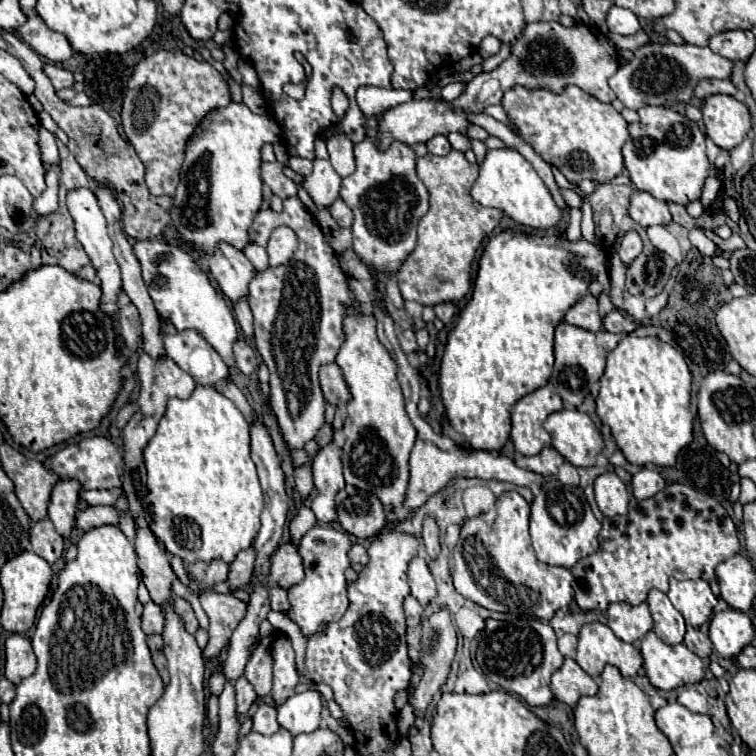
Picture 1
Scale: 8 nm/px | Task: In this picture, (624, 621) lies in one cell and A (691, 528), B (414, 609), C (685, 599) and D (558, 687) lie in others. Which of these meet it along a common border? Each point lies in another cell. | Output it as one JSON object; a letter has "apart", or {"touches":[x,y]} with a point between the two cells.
{"A":{"touches":[625,602]},"B":"apart","C":"apart","D":"apart"}

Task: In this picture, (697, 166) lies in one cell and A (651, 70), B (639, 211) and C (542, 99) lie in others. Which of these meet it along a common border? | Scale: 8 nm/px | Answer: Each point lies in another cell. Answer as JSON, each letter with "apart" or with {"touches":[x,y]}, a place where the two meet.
{"A":{"touches":[653,104]},"B":{"touches":[651,195]},"C":{"touches":[622,146]}}

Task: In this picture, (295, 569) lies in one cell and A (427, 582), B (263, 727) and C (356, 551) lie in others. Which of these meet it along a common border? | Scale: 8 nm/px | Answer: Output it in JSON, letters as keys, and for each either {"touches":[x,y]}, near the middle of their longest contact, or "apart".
{"A":"apart","B":"apart","C":"apart"}

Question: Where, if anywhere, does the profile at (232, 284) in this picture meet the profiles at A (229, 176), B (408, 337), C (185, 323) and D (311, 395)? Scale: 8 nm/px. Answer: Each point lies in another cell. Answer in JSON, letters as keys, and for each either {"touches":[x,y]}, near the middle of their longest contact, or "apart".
{"A":{"touches":[225,242]},"B":"apart","C":{"touches":[219,289]},"D":{"touches":[249,283]}}

